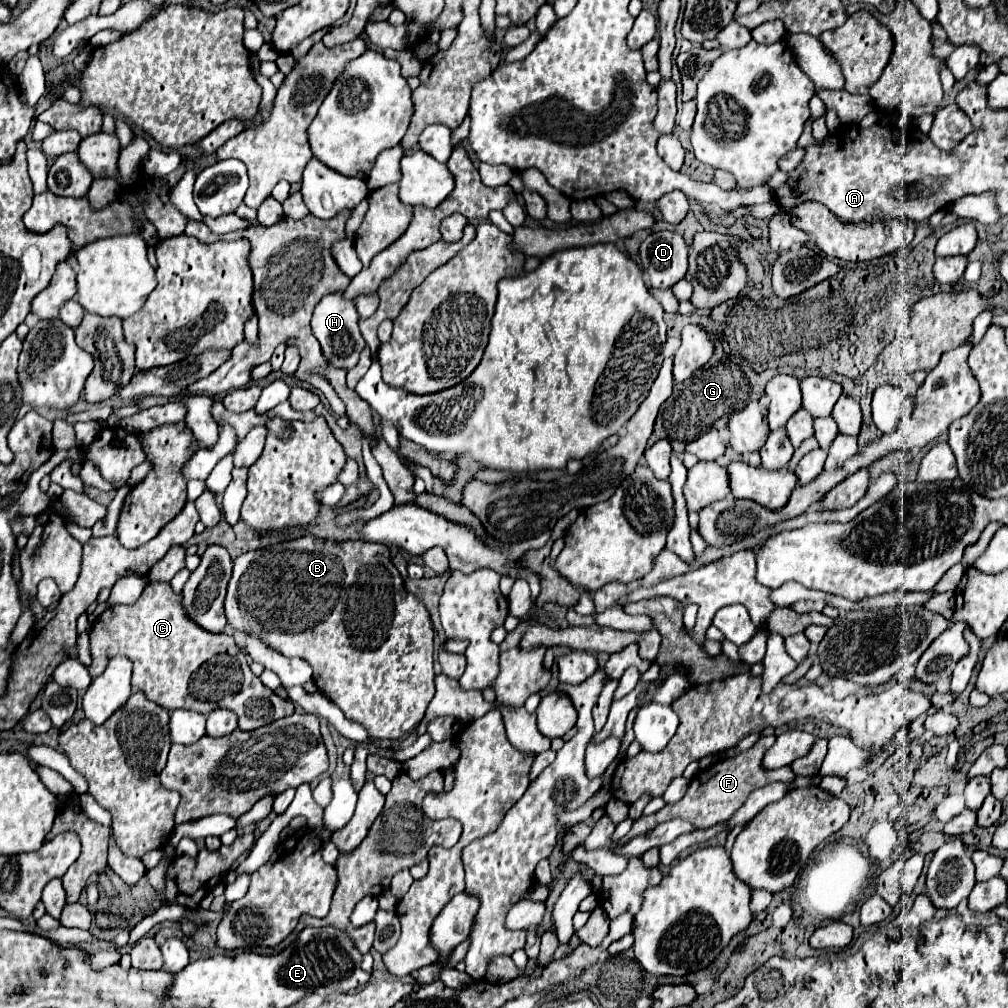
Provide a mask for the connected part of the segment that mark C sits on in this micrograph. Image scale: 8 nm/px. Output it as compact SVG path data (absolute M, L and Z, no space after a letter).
M150 582L142 596L132 606L110 606L96 620L94 630L90 632L92 664L90 674L98 676L106 668L108 660L116 654L126 654L134 664L134 690L142 690L146 698L164 706L166 710L186 708L194 712L208 714L216 708L228 708L238 714L242 730L256 730L278 718L294 714L294 704L286 698L276 696L268 690L258 676L252 674L246 656L228 634L210 634L186 618L182 608L182 594L174 594L168 582Z

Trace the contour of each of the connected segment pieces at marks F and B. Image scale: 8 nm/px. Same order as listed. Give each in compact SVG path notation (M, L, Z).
M762 736L750 750L742 752L740 756L736 756L736 758L732 758L732 760L720 760L720 762L716 762L714 766L710 766L708 770L698 772L698 774L692 778L692 782L690 782L690 786L688 786L688 790L686 790L686 794L684 794L682 800L664 806L664 808L658 810L656 814L640 816L638 820L634 820L630 832L628 832L624 838L620 838L620 842L628 842L630 838L636 838L638 834L646 834L646 830L652 830L654 826L658 826L658 824L662 824L662 822L668 822L668 820L672 820L672 818L682 818L682 820L692 822L698 830L708 830L708 828L712 828L712 826L716 826L716 824L728 822L728 820L734 816L734 812L746 802L746 798L748 798L756 788L764 788L764 786L768 786L768 784L772 784L772 782L782 782L782 784L786 784L786 786L791 786L795 774L792 772L790 766L776 770L764 770L764 768L762 768L762 756L764 756L764 752L774 744L774 740L776 740L774 736Z
M302 536L296 540L286 540L282 544L260 548L252 552L244 552L238 558L234 558L232 578L228 582L228 594L226 594L226 618L232 628L236 628L240 634L254 634L262 638L268 646L276 648L284 656L300 656L314 668L314 684L318 690L330 698L348 720L354 720L362 724L372 738L378 740L394 740L404 734L408 734L412 728L420 724L424 718L424 712L434 696L434 670L432 670L432 652L434 652L434 628L430 620L430 612L416 596L406 592L404 582L394 568L390 560L390 552L384 544L372 544L372 542L340 542L340 544L324 544L320 538L312 540L312 536Z

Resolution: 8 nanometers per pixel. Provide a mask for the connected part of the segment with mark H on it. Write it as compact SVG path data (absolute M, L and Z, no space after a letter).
M328 294L326 298L322 298L322 302L318 302L318 306L314 310L310 326L312 326L314 336L318 338L318 342L322 346L322 356L328 358L328 362L334 368L350 370L358 362L358 356L364 348L364 338L362 338L360 328L358 328L356 306L352 300L344 298L344 294Z

